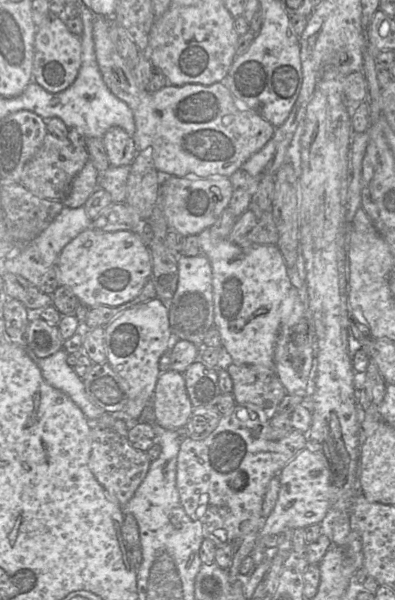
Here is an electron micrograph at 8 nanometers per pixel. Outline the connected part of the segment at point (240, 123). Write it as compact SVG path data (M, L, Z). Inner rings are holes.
M96 16L93 21L97 63L109 90L133 112L136 127L133 140L137 152L149 150L159 174L194 179L229 178L272 138L276 128L242 105L225 82L168 84L157 91L141 88L133 69L129 68L110 37L113 22L113 18L107 16Z

